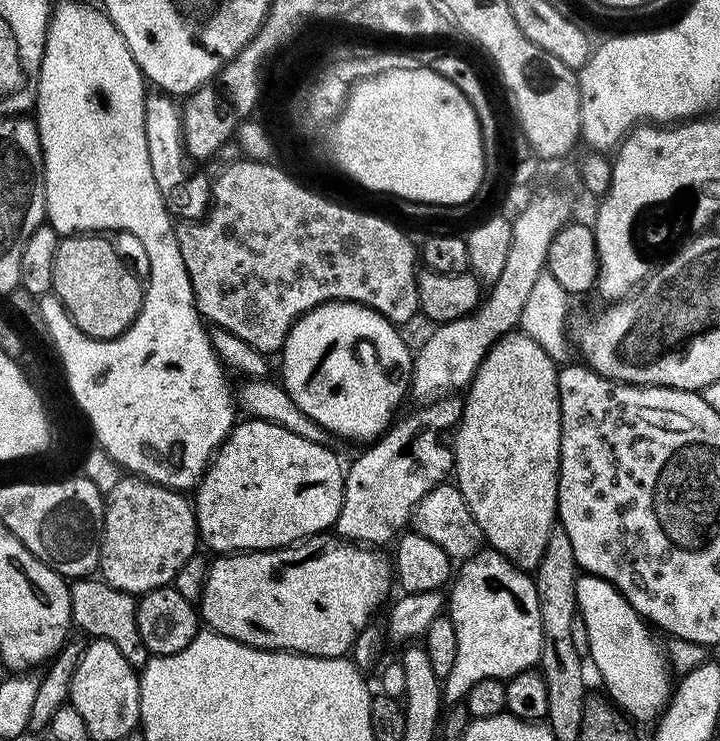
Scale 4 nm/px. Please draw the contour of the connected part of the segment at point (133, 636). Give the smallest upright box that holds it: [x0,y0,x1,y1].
[68,578,150,666]

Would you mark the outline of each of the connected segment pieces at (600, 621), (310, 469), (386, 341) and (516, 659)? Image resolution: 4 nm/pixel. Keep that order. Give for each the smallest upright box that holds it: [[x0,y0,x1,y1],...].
[[576,574,674,714],[194,418,345,554],[279,300,414,441],[443,550,544,704]]

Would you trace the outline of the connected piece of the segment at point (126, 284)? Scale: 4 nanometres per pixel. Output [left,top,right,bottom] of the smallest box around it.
[53,234,144,340]

